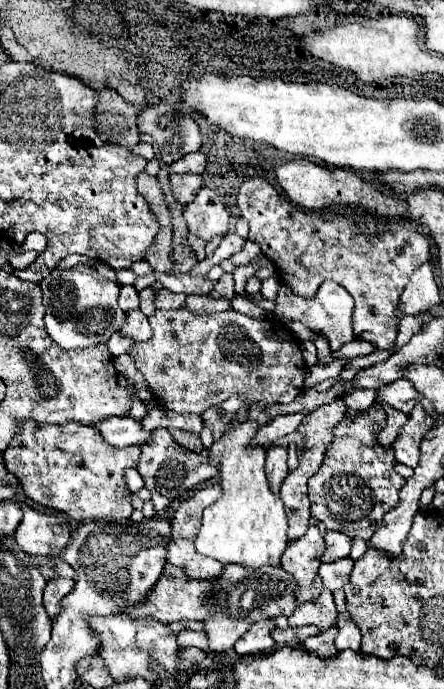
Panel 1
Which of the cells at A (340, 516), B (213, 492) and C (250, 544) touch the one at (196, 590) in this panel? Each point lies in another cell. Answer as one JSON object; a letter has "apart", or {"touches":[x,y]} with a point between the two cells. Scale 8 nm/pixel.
{"A":"apart","B":{"touches":[190,576]},"C":"apart"}

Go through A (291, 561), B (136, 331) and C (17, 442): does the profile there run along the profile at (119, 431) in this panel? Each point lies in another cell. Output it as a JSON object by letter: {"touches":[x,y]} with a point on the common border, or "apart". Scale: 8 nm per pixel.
{"A":"apart","B":"apart","C":{"touches":[111,442]}}

